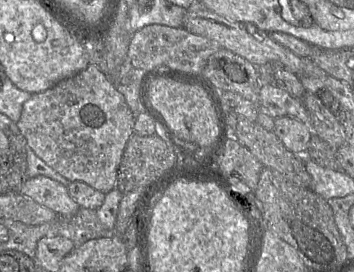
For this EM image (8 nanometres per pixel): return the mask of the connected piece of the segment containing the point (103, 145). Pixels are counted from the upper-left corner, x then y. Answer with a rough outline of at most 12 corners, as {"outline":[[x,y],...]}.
{"outline":[[96,65],[17,122],[67,180],[113,190],[135,114]]}

